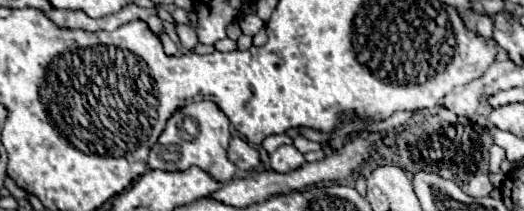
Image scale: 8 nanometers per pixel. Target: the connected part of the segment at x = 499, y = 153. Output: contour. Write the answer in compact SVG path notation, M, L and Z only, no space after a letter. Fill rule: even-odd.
M494 144L490 148L490 162L489 162L489 170L492 173L501 173L500 165L501 162L505 158L505 151L498 145Z

